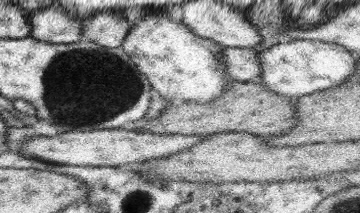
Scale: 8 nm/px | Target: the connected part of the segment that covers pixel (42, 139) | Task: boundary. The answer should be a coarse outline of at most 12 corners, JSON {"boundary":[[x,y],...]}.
{"boundary":[[131,127],[28,139],[52,164],[118,167],[186,150],[202,136]]}

